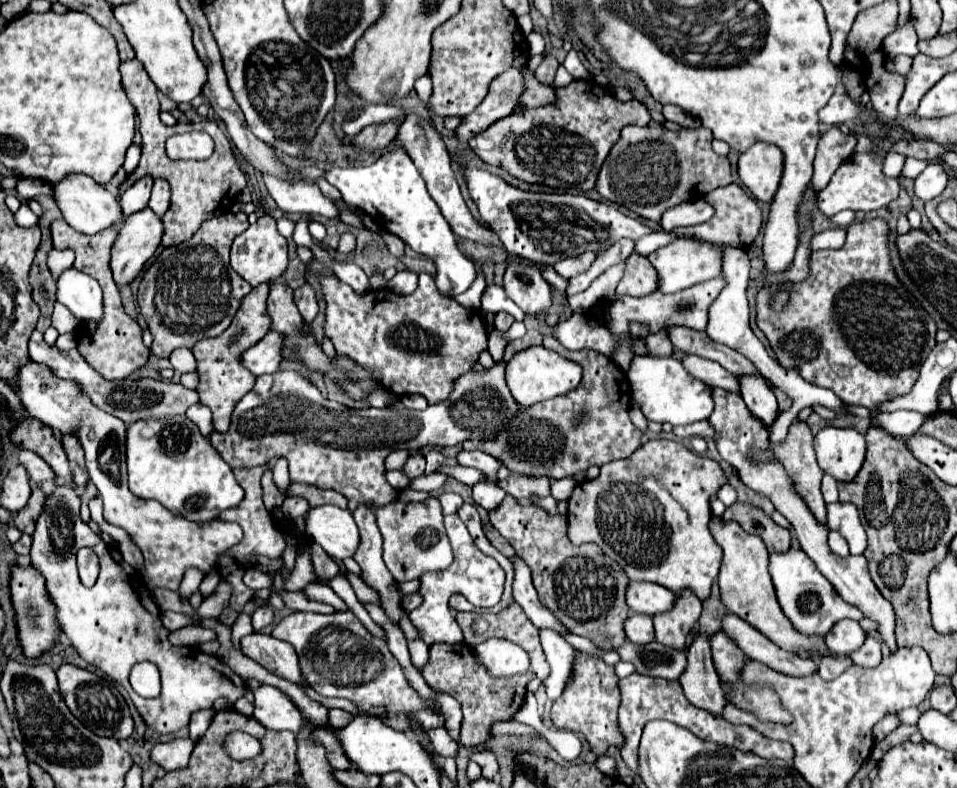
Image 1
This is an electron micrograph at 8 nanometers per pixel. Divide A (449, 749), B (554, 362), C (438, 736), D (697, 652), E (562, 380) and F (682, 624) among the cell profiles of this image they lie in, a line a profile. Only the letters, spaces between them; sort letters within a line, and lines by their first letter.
A C
B E
D
F

